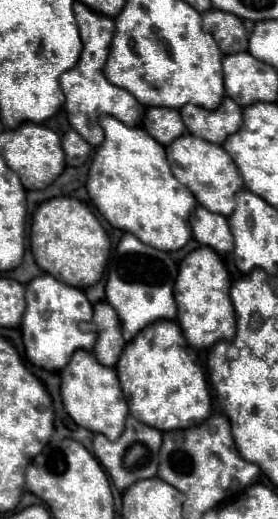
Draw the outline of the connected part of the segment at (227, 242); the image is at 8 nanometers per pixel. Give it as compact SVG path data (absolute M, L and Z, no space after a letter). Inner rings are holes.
M199 205L193 211L189 221L193 227L193 235L201 245L211 247L219 255L233 251L233 235L229 231L227 219L223 215L211 213L209 209Z

